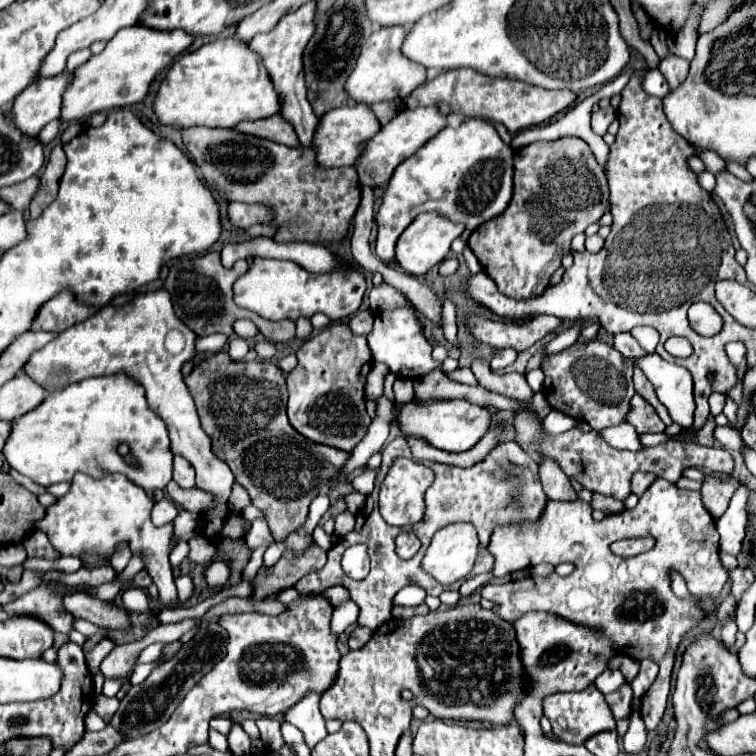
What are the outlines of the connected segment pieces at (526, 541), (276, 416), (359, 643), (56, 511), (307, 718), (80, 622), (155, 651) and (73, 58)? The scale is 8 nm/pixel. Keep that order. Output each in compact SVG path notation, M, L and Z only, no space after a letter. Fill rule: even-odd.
M656 478L642 494L638 506L626 510L626 518L610 514L600 522L592 518L592 508L584 500L548 499L544 514L534 524L498 526L490 538L488 552L496 558L492 574L498 578L528 570L542 562L554 566L565 562L575 565L574 572L566 578L552 574L550 578L530 576L500 586L486 584L482 588L482 598L492 600L496 604L496 614L510 624L526 612L550 612L572 624L604 632L604 636L610 636L616 650L622 650L622 654L634 660L652 658L660 666L660 674L644 694L640 714L646 728L656 730L670 694L670 674L676 648L684 632L692 630L704 618L698 604L678 600L672 594L668 570L678 570L696 598L718 596L722 586L728 582L728 572L718 558L718 532L714 518L704 508L700 492L680 490L676 484ZM644 536L656 538L656 546L652 552L642 556L620 558L608 548L614 540Z
M222 350L198 362L186 378L186 386L196 402L202 428L212 440L212 452L230 466L236 482L246 488L252 504L264 512L274 540L284 540L306 520L308 504L324 490L328 480L340 472L350 454L310 442L290 426L286 418L286 382L282 370L274 362L232 362Z
M365 626L356 627L349 635L348 645L350 649L358 649L364 646L372 637L373 631Z
M74 474L72 486L66 496L56 498L52 506L46 508L44 518L34 522L36 530L42 530L48 534L52 546L62 554L62 556L84 556L84 554L98 554L106 558L106 562L112 558L114 550L122 544L130 546L132 554L140 554L146 572L150 574L152 582L158 586L160 598L164 600L166 606L172 606L176 602L176 586L174 586L174 576L172 576L172 566L170 566L170 544L174 538L174 522L164 524L164 526L154 526L150 512L152 512L152 498L146 494L146 490L132 480L128 480L124 474L104 474L102 478L92 478L90 474Z
M306 694L298 704L286 712L286 720L304 732L304 740L314 748L328 732L324 726L324 716L318 710L318 694Z
M75 619L73 623L73 629L84 634L85 636L102 633L104 638L109 639L108 632L106 629L98 627L84 619Z
M152 644L152 646L144 648L144 650L140 652L140 656L136 658L136 664L146 664L146 662L156 660L156 658L160 656L160 650L162 650L162 644Z
M82 48L82 50L76 50L76 52L72 52L72 54L68 56L68 70L74 70L76 66L84 64L84 62L86 62L90 56L92 56L90 48Z

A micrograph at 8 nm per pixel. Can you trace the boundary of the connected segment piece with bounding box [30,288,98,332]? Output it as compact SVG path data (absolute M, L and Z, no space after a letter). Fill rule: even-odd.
M66 288L42 304L42 308L36 314L38 318L34 318L30 330L34 330L34 332L38 332L38 330L62 332L62 330L74 326L76 322L90 318L96 312L98 312L98 308L78 302L74 292Z

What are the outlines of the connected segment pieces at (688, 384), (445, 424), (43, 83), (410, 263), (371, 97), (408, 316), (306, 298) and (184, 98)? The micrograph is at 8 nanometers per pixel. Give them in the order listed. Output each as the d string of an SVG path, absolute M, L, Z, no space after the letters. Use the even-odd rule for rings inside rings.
M658 354L632 358L632 364L640 368L646 374L646 378L654 384L656 396L668 408L672 422L680 424L682 428L692 426L694 398L692 398L692 378L688 370L658 358Z
M436 400L436 402L408 402L396 404L394 408L398 428L404 436L416 436L426 440L430 446L446 452L464 452L470 450L488 430L490 412L466 400Z
M62 72L54 78L34 80L30 86L26 86L8 108L8 118L12 120L14 128L18 128L22 134L38 136L48 122L58 118L62 92L66 90L70 78L70 72Z
M430 212L420 214L420 216L402 232L402 236L398 238L398 242L396 242L396 262L398 262L398 266L400 266L404 272L408 272L408 274L412 274L412 276L422 276L422 274L426 274L432 266L440 264L440 262L446 258L452 240L454 240L456 236L460 236L462 232L464 232L464 226L462 226L462 224L454 224L454 222L450 222L448 218L442 218L440 214L430 214Z
M392 26L386 30L376 30L366 44L362 46L362 52L356 60L356 66L352 74L346 80L346 94L350 102L356 104L376 104L376 102L386 102L386 100L396 100L396 98L406 98L412 90L416 90L424 80L426 80L426 68L416 66L408 58L400 54L400 46L404 42L406 28L402 26Z
M398 308L394 312L382 312L374 319L373 329L368 334L368 346L372 358L382 362L400 378L418 378L426 376L432 370L442 370L442 362L432 358L432 346L422 334L422 326L416 320L416 312L412 308Z
M254 258L248 272L234 283L233 299L240 308L252 310L266 320L296 320L300 316L310 318L316 312L326 314L330 320L340 320L356 314L364 290L364 276L354 268L348 274L342 274L340 270L334 270L332 274L312 274L290 260Z
M224 38L180 56L154 98L154 114L164 126L190 128L232 128L242 120L260 120L280 110L276 90L258 60L258 54L248 50L248 44L236 38Z

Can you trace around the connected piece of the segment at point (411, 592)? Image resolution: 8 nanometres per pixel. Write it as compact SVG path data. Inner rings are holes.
M410 584L406 588L402 588L396 596L394 596L394 604L396 606L416 606L416 604L422 604L426 598L426 592L416 586L416 584Z

